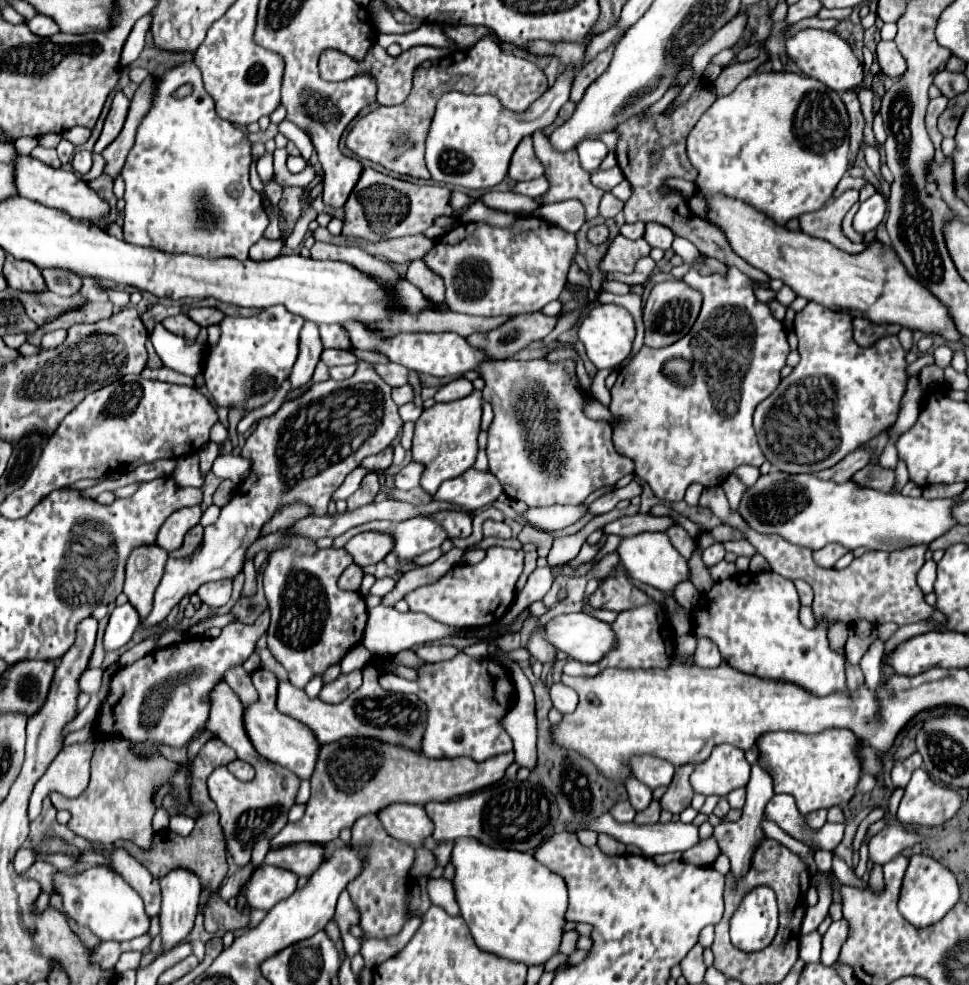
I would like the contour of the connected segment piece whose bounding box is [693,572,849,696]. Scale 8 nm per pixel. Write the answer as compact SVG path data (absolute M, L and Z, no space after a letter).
M775 572L735 574L733 578L723 580L721 584L715 584L709 592L701 594L699 604L693 610L693 620L697 622L693 636L711 638L719 646L723 660L745 674L753 674L765 680L791 682L815 696L827 696L829 692L849 692L845 680L845 658L829 648L825 630L807 630L801 626L797 618L799 606L799 596L791 580Z

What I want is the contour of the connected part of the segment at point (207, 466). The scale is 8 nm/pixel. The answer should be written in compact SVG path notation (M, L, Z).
M207 442L201 450L199 450L199 466L201 466L201 476L205 478L207 472L211 470L213 466L213 460L219 456L219 450L217 450L217 444L215 442Z

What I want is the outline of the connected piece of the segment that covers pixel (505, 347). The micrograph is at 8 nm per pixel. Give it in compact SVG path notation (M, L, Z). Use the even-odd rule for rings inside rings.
M541 312L521 314L493 332L477 332L467 336L467 342L483 350L491 360L503 360L517 354L527 344L545 338L555 328L555 322L557 316L545 316Z

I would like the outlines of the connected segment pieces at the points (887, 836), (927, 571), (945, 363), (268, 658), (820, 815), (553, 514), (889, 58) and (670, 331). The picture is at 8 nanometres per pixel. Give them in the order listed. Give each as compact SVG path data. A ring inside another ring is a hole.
M889 824L869 840L869 860L871 864L883 866L889 860L893 860L899 852L903 852L907 846L911 848L919 840L921 836L905 832L901 824Z
M927 560L923 564L923 568L917 574L917 582L919 582L923 592L931 592L933 590L933 582L935 582L935 562L933 560Z
M942 345L937 347L934 350L934 359L935 359L935 364L943 369L946 367L950 366L952 356L953 356L953 351L951 348L947 345Z
M259 650L259 656L261 656L261 664L263 664L263 668L271 670L273 674L277 674L279 680L287 680L287 672L285 672L285 668L273 658L273 654L271 654L269 650Z
M819 809L806 816L807 824L811 828L818 830L821 828L827 821L827 810Z
M549 506L549 508L529 508L523 518L539 528L557 530L573 524L583 514L585 510L579 506Z
M881 40L877 44L877 62L879 62L879 68L885 76L893 76L893 78L899 78L905 74L907 66L905 66L905 60L901 56L901 52L897 50L895 42L885 42Z
M683 280L657 284L651 290L651 294L645 302L645 308L643 308L645 346L663 348L663 346L669 346L669 344L677 342L679 338L683 338L689 332L689 328L693 326L699 310L701 310L701 294L693 288L689 288L687 284L683 284Z

